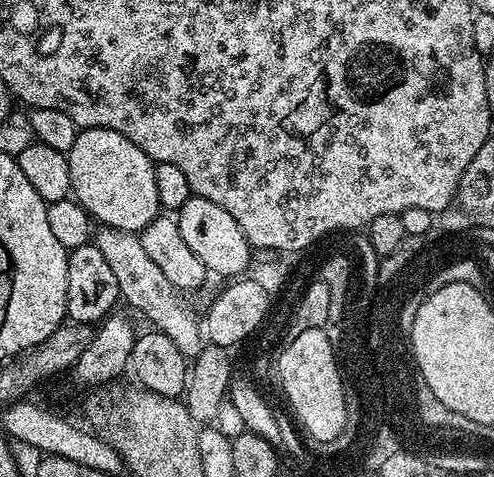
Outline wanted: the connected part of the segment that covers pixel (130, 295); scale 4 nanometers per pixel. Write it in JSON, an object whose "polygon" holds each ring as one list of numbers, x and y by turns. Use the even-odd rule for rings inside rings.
{"polygon":[[99,226,94,229,93,242,97,246,97,250,101,250,105,263,108,264,109,270,113,270,113,274,117,278,122,303,136,308,151,323,148,325,154,326,169,338,173,338,177,350,181,350,183,356,188,358,198,356,199,351,205,346,200,317,198,320,187,309,186,302,179,297,182,296,180,289,175,288,173,282,169,282,169,278,165,278,164,272,149,259,145,246,141,246,139,235,125,230]]}

